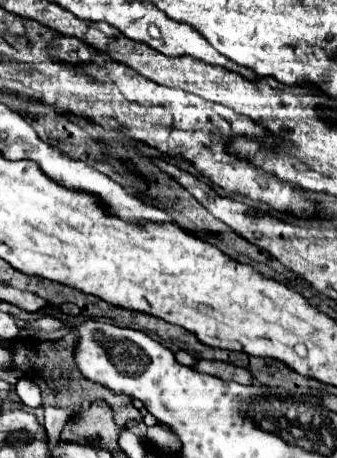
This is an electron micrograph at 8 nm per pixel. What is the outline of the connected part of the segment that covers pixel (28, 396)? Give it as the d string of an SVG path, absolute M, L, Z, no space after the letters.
M20 379L16 384L16 392L23 404L31 408L39 408L42 404L39 387L28 379Z

